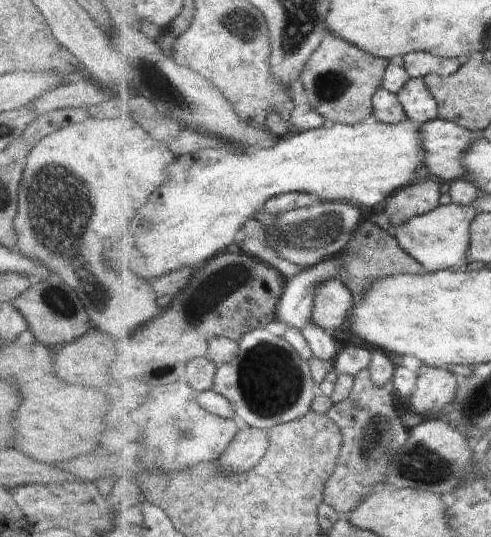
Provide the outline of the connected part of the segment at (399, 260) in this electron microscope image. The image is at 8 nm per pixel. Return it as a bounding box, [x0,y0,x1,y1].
[340,220,428,302]

